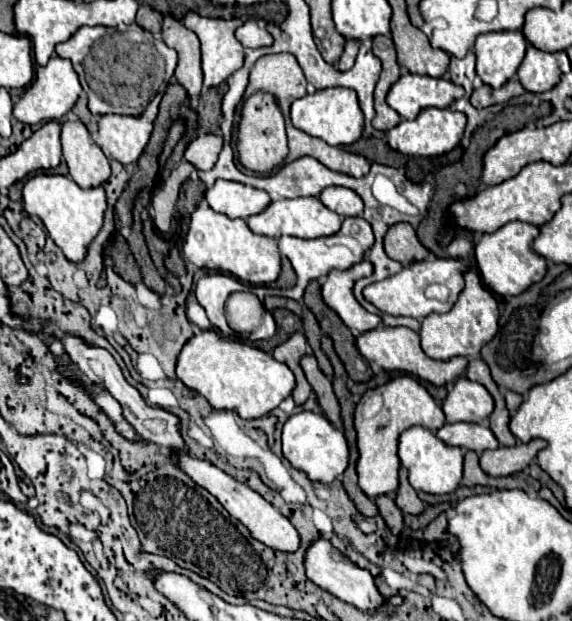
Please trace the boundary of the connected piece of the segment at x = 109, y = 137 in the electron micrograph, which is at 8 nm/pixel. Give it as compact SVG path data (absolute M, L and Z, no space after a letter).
M157 94L150 106L146 108L142 118L132 116L116 116L108 114L102 116L98 126L98 140L96 144L108 158L118 160L120 164L136 164L154 130L154 120L158 116L159 104L163 94Z

